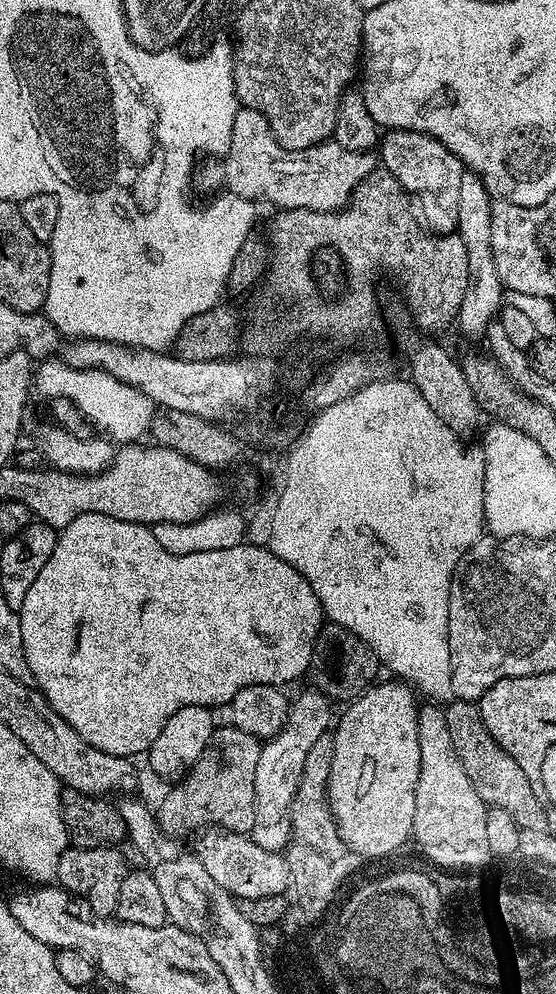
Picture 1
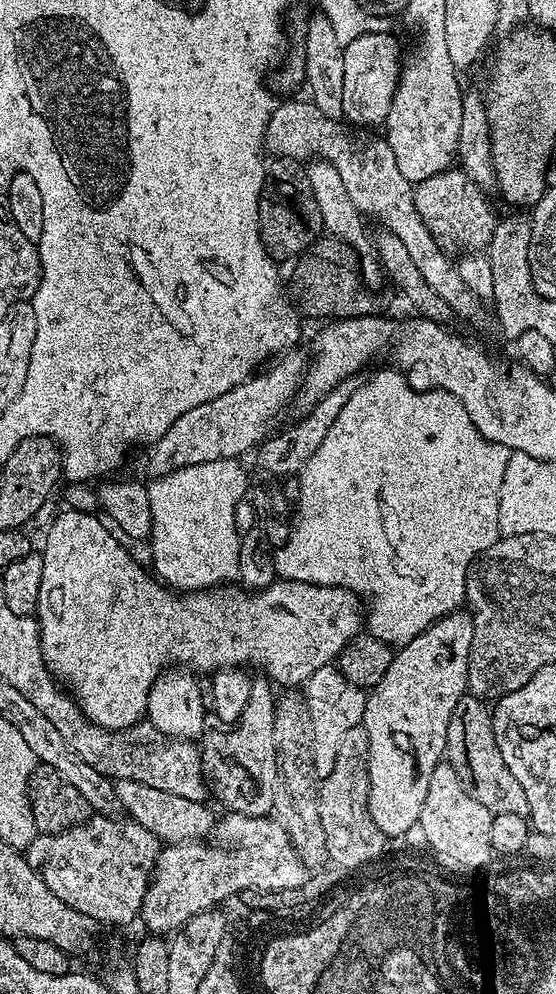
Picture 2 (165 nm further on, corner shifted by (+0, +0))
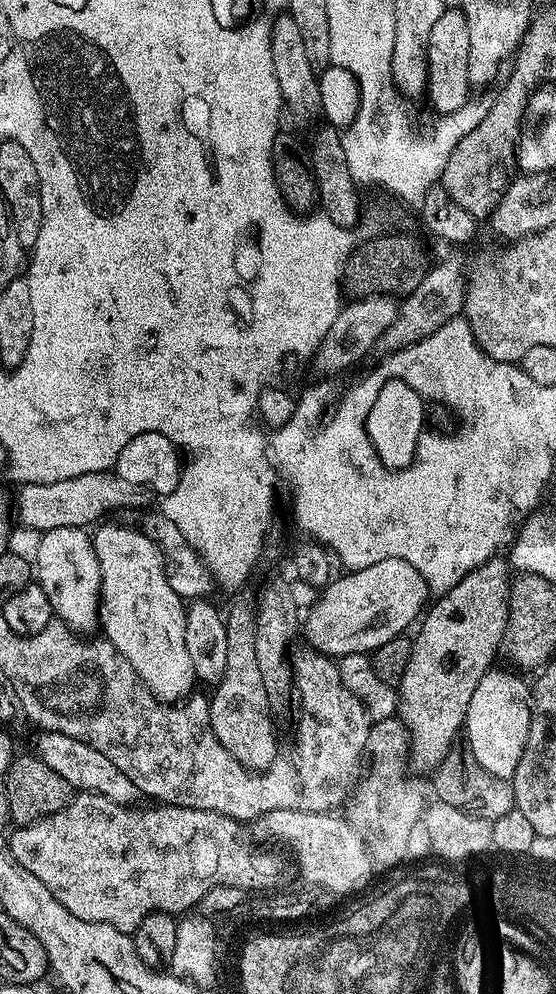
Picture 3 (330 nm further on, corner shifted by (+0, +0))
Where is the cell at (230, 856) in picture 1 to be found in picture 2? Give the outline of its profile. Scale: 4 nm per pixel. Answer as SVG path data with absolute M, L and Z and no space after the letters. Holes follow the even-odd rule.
M117 780L114 785L119 807L165 845L197 843L209 837L215 827L216 816L203 801L182 798L182 794L169 794L166 790L154 790L154 786L142 786L142 782Z

